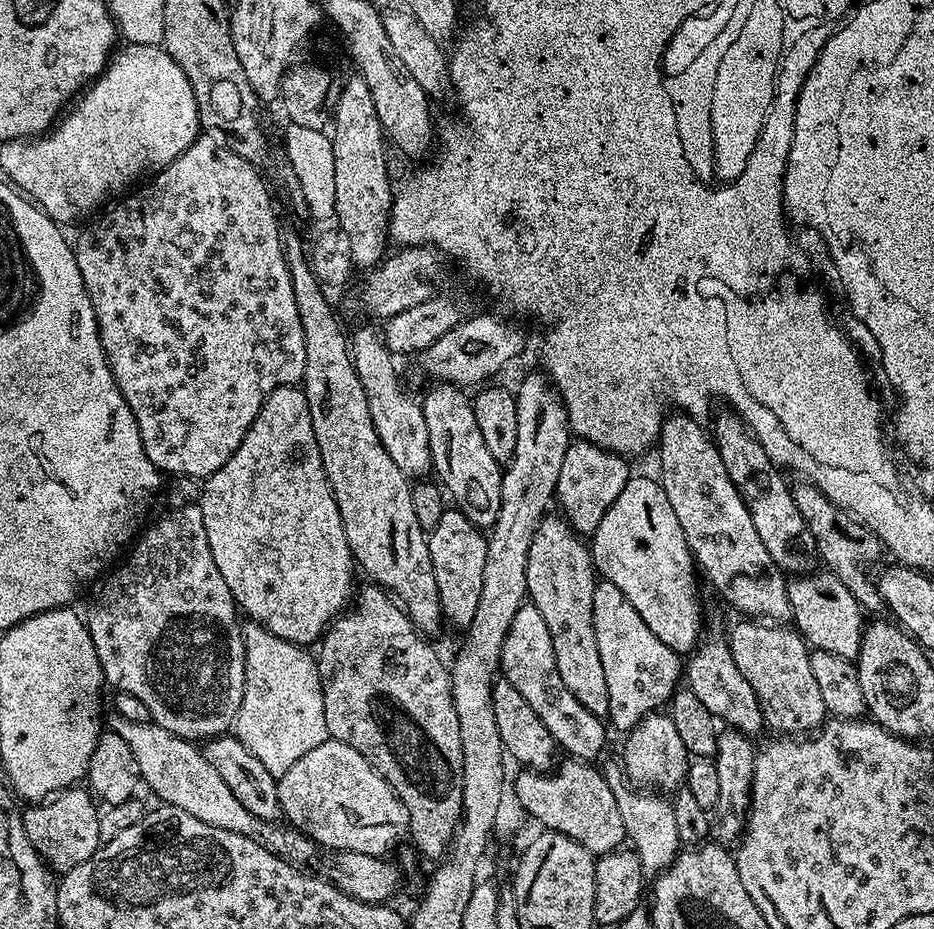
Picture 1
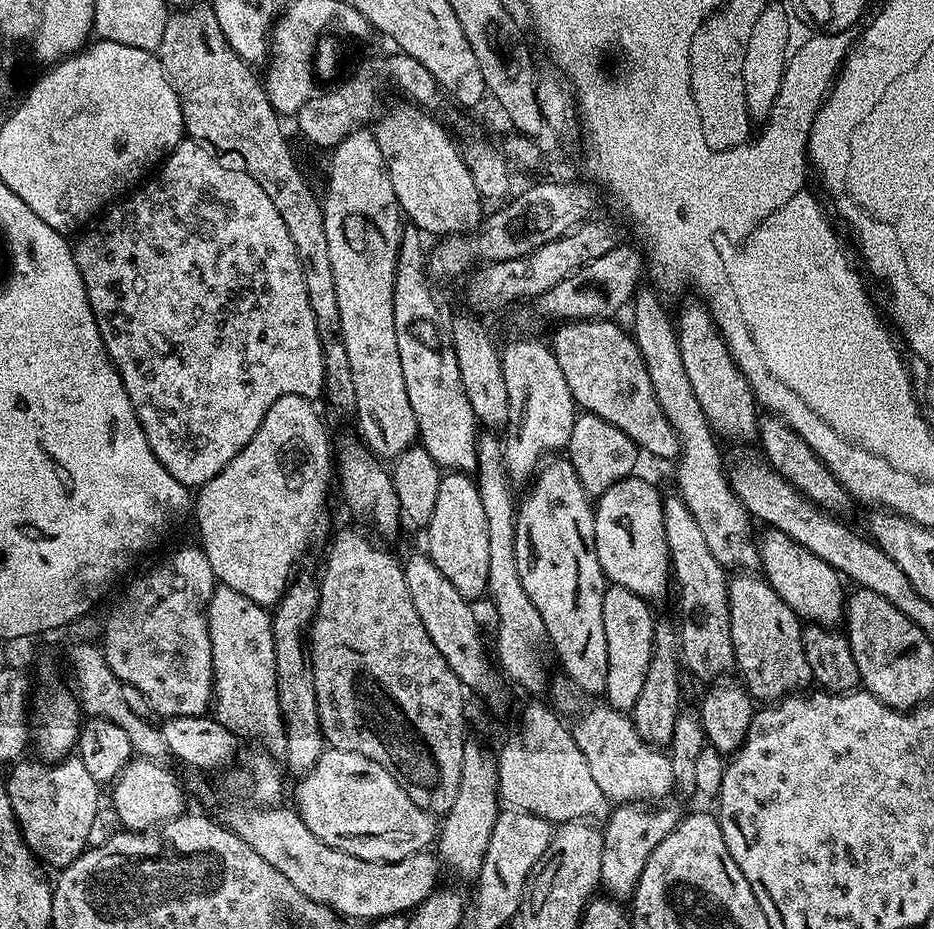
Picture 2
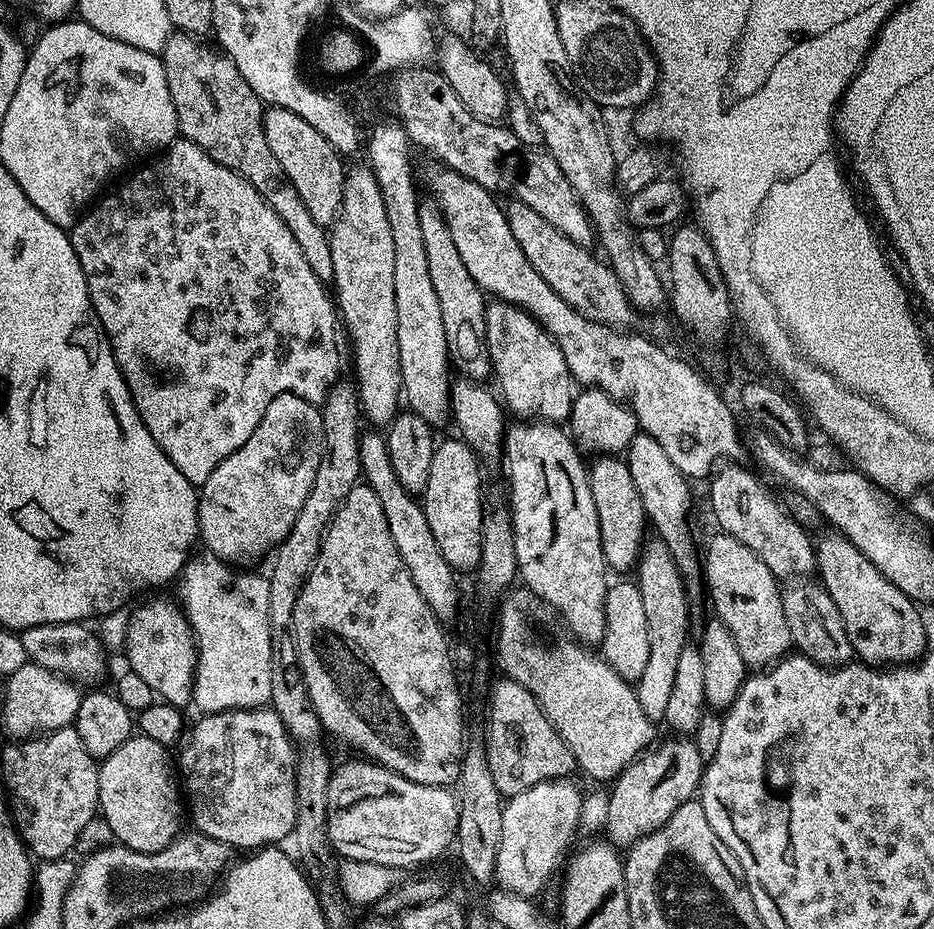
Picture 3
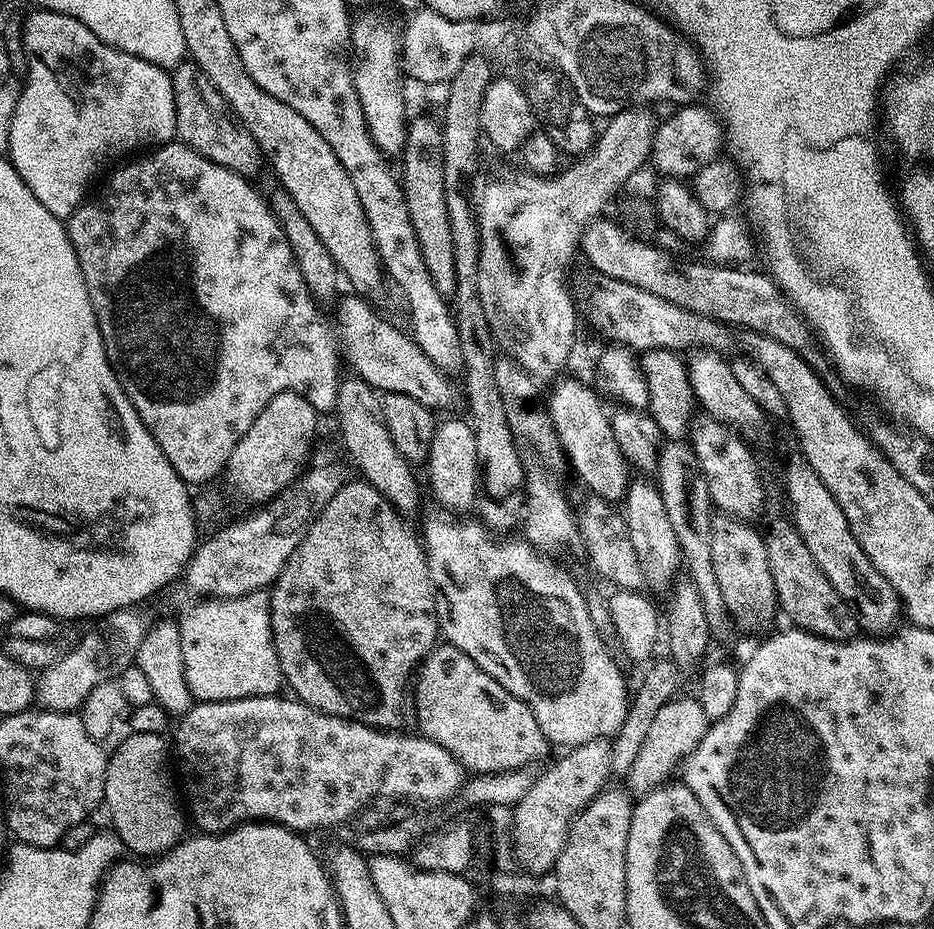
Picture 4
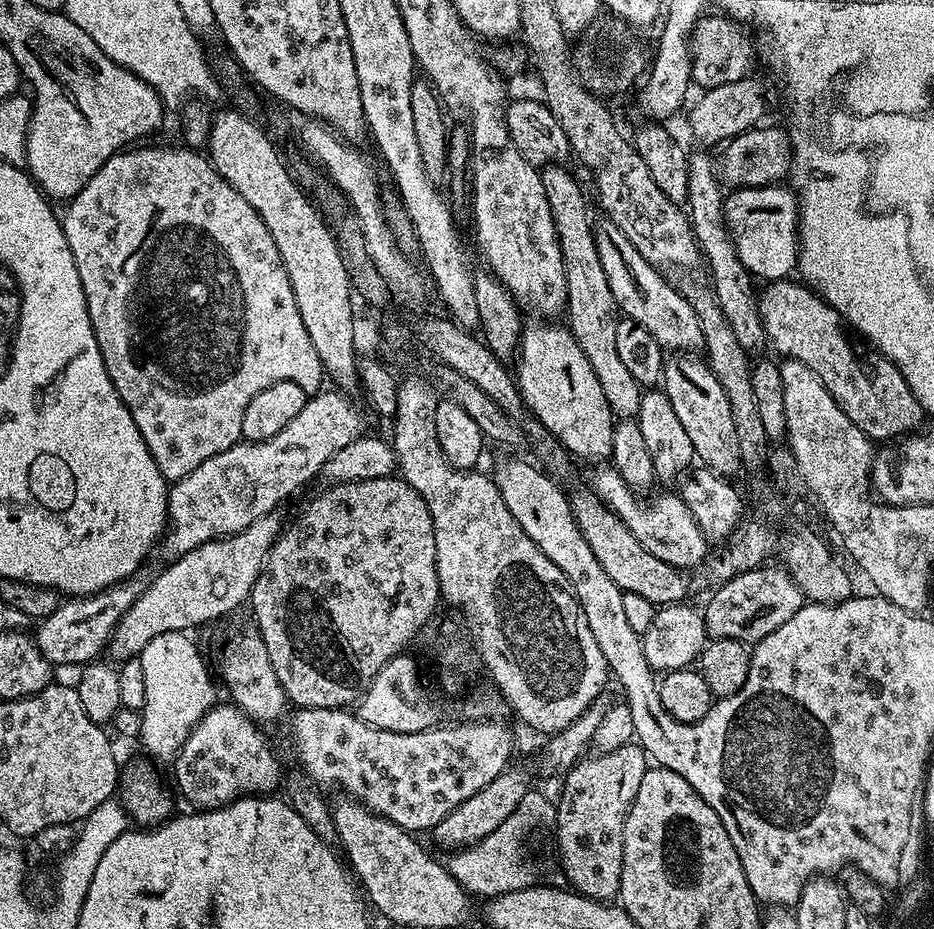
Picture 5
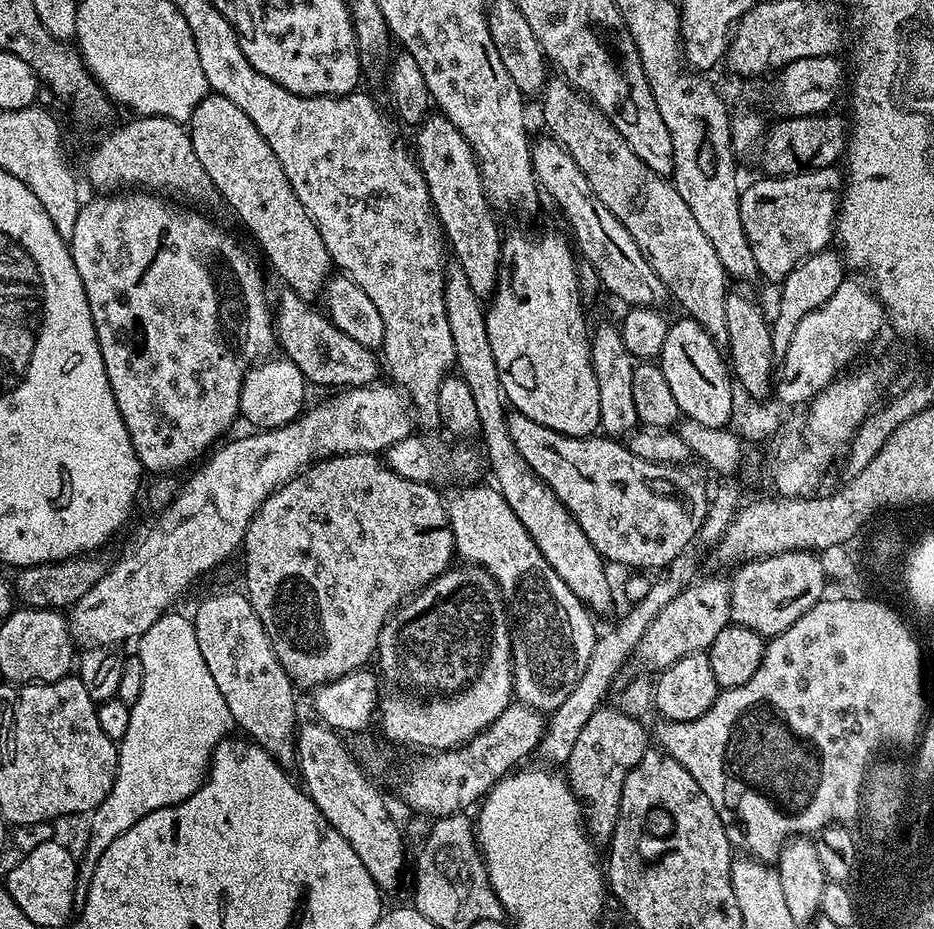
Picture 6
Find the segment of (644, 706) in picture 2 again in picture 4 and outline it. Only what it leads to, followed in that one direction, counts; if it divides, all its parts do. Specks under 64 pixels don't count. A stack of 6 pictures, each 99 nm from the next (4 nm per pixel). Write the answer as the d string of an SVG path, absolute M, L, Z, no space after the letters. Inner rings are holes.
M636 479L629 483L628 492L622 501L622 513L629 530L631 545L634 546L637 560L641 564L645 585L648 588L669 587L668 589L671 589L676 571L679 568L681 571L682 568L678 537L674 535L674 526L670 526L670 517L666 514L666 506L662 506L662 494L659 488L651 479Z

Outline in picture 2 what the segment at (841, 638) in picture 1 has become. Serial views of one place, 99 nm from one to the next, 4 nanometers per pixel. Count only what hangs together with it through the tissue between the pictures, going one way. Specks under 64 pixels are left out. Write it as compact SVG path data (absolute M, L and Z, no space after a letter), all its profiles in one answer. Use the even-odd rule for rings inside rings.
M765 527L763 531L758 536L759 567L764 568L763 579L776 591L778 598L782 598L801 621L825 626L839 625L846 611L845 581L840 573L822 562L818 554L810 554L806 546L798 546L798 542L782 534L782 530Z

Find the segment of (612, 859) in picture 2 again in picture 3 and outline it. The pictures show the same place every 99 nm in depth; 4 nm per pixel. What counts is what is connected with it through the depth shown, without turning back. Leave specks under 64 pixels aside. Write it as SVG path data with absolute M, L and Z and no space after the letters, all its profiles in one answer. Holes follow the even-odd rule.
M676 738L665 744L657 743L647 752L636 757L611 785L609 810L603 831L609 844L627 850L643 836L658 830L678 810L700 791L706 761L698 754L695 739Z

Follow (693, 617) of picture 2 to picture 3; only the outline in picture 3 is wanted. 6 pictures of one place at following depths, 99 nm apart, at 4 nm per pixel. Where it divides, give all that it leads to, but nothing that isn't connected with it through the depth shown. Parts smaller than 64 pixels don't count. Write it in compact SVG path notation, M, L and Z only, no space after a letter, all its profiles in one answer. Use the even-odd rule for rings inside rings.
M637 434L630 442L626 453L626 463L630 470L630 478L634 478L634 486L638 490L638 498L642 498L644 515L650 521L651 527L652 524L656 527L655 535L666 542L666 546L670 550L670 554L674 558L674 562L684 580L691 582L695 576L697 579L701 575L702 568L698 563L696 540L692 537L692 524L688 521L688 515L692 512L692 492L688 489L688 484L690 484L689 477L681 474L678 466L674 466L674 462L670 462L670 457L662 451L662 446L658 446L658 442L654 442L654 438L643 434Z

